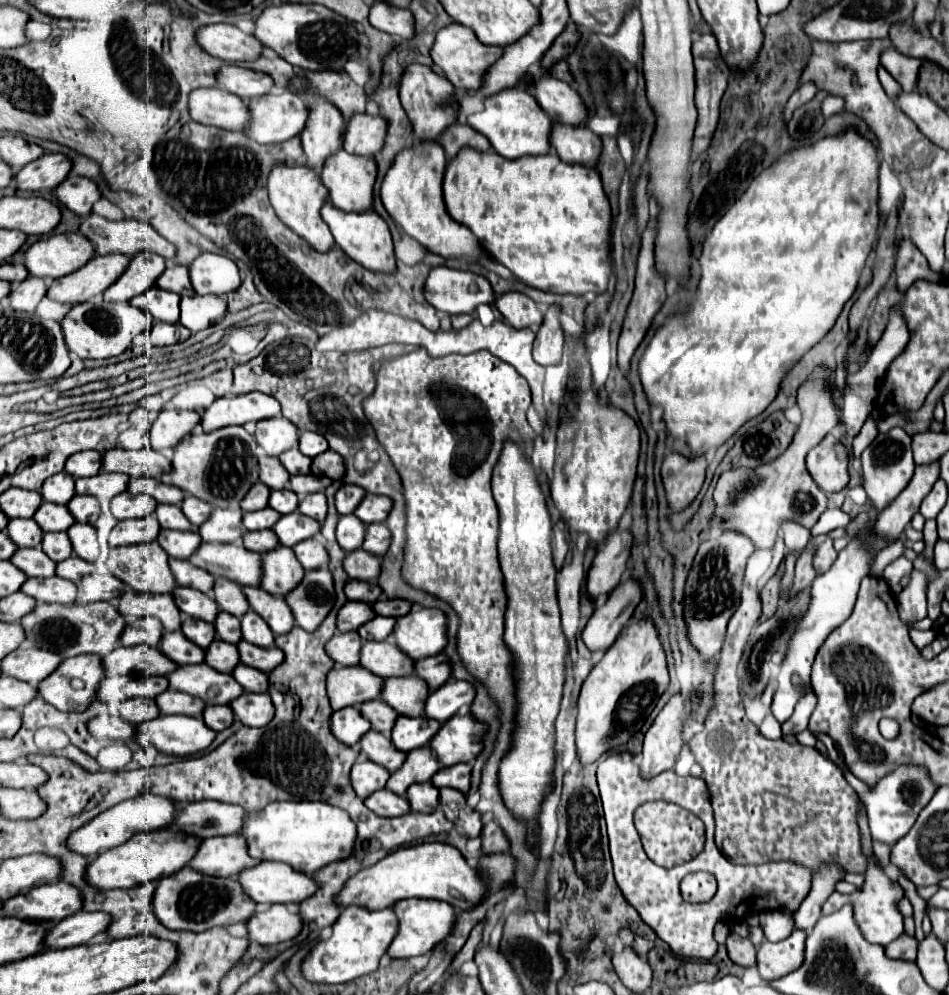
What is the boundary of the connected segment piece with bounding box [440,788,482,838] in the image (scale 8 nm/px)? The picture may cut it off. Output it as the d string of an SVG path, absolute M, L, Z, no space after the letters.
M442 788L440 790L440 806L444 810L444 816L454 822L454 826L460 830L460 834L464 834L466 838L476 838L482 830L480 824L480 814L474 812L462 792L452 790L452 788Z

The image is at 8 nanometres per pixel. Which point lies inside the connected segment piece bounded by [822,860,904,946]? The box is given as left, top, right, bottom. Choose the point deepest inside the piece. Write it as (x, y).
(875, 909)

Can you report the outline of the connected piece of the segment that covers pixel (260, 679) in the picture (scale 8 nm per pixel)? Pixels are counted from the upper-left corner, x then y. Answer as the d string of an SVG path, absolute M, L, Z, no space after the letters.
M238 664L232 670L232 676L244 688L244 692L266 692L268 690L268 676L256 668Z

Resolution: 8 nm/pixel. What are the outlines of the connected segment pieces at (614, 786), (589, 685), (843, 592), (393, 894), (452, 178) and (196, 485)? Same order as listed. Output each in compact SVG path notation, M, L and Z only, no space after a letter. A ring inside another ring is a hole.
M628 752L608 756L604 762L600 762L598 772L598 788L602 796L604 806L604 818L608 826L608 838L610 838L610 854L614 864L614 876L616 882L626 896L626 900L638 910L640 918L662 938L674 954L688 956L688 958L700 958L710 960L716 954L716 940L712 936L714 924L732 918L732 920L744 920L750 914L760 912L764 906L768 910L776 910L780 906L788 906L792 912L798 910L800 902L806 898L810 890L810 872L804 866L792 864L792 862L768 862L760 866L738 866L728 862L720 850L714 844L714 816L710 806L710 792L706 788L706 782L702 778L694 776L676 776L672 770L662 772L654 776L652 780L642 780L636 776L636 764L632 762L632 756ZM664 800L670 804L678 804L686 810L690 810L694 816L698 816L706 826L706 844L704 850L692 858L686 864L674 866L674 868L662 868L656 866L644 852L640 836L634 828L634 810L642 806L644 802L656 802ZM690 872L708 872L716 878L718 890L708 902L690 904L682 900L680 896L680 880Z
M630 620L626 634L606 650L582 684L576 716L576 752L580 764L588 766L602 754L618 752L642 728L666 688L666 654L654 624L648 620Z
M870 522L870 538L868 540L852 540L840 554L838 560L832 564L832 568L824 574L818 574L812 582L812 590L810 590L810 606L808 610L802 614L800 622L796 624L796 630L792 632L788 646L786 646L786 654L784 654L784 662L780 666L780 672L776 676L778 680L778 690L774 692L774 702L772 702L772 714L778 722L786 722L794 708L796 702L804 696L804 690L808 690L810 686L810 670L816 658L818 648L824 644L824 638L828 638L828 634L840 626L848 614L854 610L856 604L856 594L858 594L858 586L860 580L870 572L870 554L864 550L864 544L872 544L876 546L876 550L884 548L884 542L880 542L874 534L872 534L872 522ZM798 676L802 678L802 684L794 684L792 678Z
M420 842L402 846L384 856L374 866L358 870L346 880L334 902L340 908L362 906L368 910L384 910L404 898L434 898L452 904L458 910L470 910L484 896L484 882L474 868L470 868L464 856L444 842Z
M462 148L446 164L444 202L448 214L472 230L482 250L494 262L504 264L526 286L552 294L576 296L584 296L588 292L602 294L608 288L610 204L596 168L568 164L562 158L556 158L556 154L508 160L494 150L478 152L474 148Z
M226 426L200 436L190 434L174 448L172 470L162 474L160 480L212 504L214 508L238 506L250 486L258 482L258 462L252 450L256 450L256 440L242 426Z

